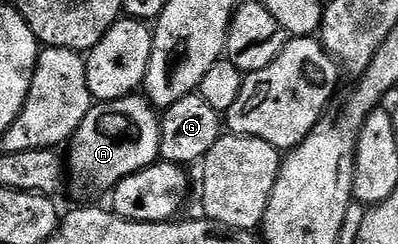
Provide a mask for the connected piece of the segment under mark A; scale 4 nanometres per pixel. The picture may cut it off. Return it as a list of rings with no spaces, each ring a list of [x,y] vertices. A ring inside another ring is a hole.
[[[140,94],[93,103],[66,148],[66,172],[71,183],[73,180],[76,184],[111,190],[122,178],[157,163],[162,156],[160,122],[157,109]],[[141,151],[145,153],[145,164],[140,160]]]

